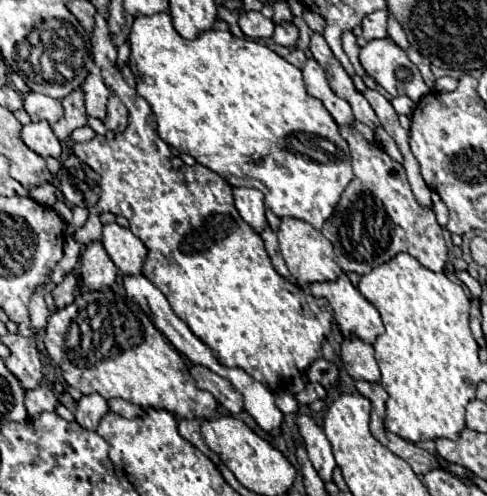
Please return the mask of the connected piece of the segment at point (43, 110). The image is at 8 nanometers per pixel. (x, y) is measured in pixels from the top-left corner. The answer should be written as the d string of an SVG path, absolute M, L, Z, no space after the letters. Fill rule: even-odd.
M30 92L24 96L24 110L30 114L32 122L46 120L50 124L56 124L62 118L62 106L60 100L54 100L50 96Z

